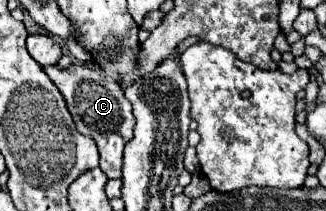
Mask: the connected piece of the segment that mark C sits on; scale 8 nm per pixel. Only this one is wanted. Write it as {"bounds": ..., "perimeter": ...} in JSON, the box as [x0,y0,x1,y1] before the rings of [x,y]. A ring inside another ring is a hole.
{"bounds":[44,62,134,178],"perimeter":[[[72,62],[64,70],[58,68],[58,64],[50,64],[44,68],[44,72],[62,92],[78,132],[84,136],[90,136],[98,144],[100,170],[108,178],[120,178],[122,176],[122,150],[124,150],[126,142],[132,138],[132,128],[134,128],[132,108],[130,108],[130,102],[126,100],[122,88],[116,84],[114,78],[106,76],[102,70],[88,68],[82,62]]]}

